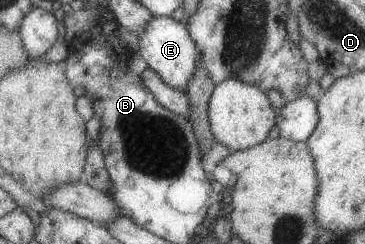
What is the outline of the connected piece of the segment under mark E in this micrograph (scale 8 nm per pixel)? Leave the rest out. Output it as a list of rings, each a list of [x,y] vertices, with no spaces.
[[[171,16],[154,17],[148,21],[138,38],[140,40],[138,52],[147,62],[148,67],[156,71],[172,88],[187,92],[189,80],[192,80],[196,72],[201,52],[192,40],[185,22],[175,21]]]

